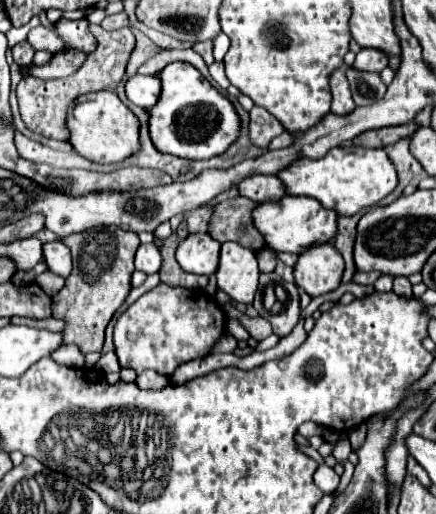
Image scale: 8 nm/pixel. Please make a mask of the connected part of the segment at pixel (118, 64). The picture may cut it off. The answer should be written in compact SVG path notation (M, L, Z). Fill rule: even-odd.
M94 25L92 31L98 39L98 47L94 53L86 55L86 61L72 75L62 77L62 79L28 77L18 83L16 93L18 93L18 103L20 103L20 115L30 131L40 133L44 137L58 139L58 141L68 141L70 135L66 131L66 111L70 109L74 99L78 99L78 95L86 95L92 91L116 89L122 83L128 59L134 51L136 37L130 31L120 31L120 33L112 35L112 37L116 37L116 39L112 39L110 33L106 33L100 25Z

